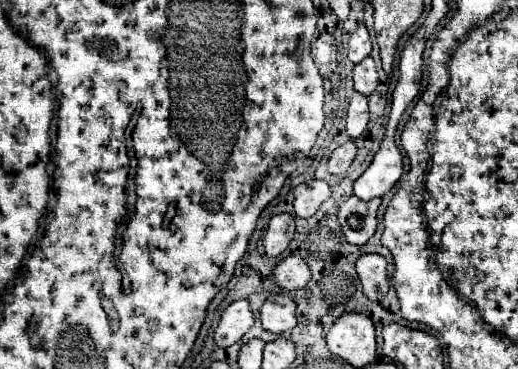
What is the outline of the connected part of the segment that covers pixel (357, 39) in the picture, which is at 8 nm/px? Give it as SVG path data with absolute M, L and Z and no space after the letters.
M358 25L358 29L352 33L348 41L348 59L352 63L360 63L370 55L370 51L372 51L372 45L370 45L368 29L364 25Z

